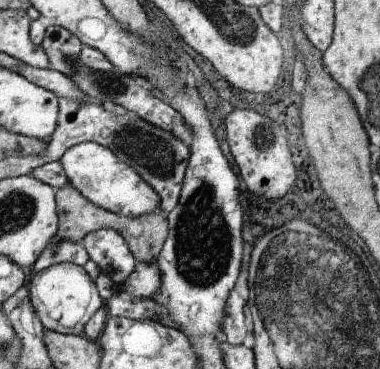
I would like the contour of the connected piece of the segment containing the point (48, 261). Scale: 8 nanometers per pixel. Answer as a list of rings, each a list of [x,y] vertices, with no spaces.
[[[55,234],[49,242],[49,246],[41,252],[40,258],[34,265],[34,272],[41,273],[43,270],[63,262],[71,262],[83,267],[89,261],[89,253],[86,252],[81,242],[71,242],[59,234]]]

